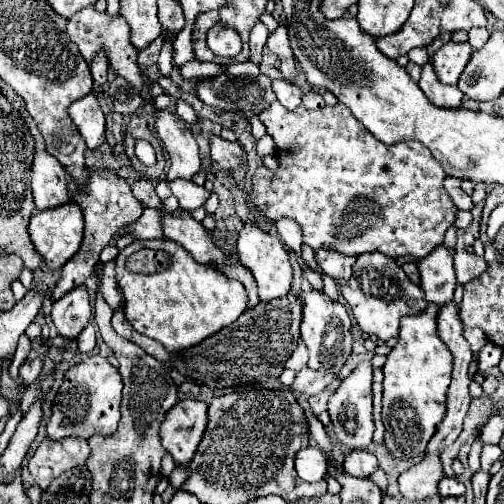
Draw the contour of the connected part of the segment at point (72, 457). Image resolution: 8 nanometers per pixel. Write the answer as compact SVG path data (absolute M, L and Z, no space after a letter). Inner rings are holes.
M46 437L30 459L30 473L34 481L40 485L40 489L46 489L48 483L56 479L60 473L86 465L88 457L90 445L86 439L68 437L54 441Z

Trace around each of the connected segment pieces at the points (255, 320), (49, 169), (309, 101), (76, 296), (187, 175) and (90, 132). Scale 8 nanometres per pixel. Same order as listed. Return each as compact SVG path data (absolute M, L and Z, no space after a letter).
M278 297L272 301L260 301L256 307L246 309L232 325L220 329L218 333L204 339L202 343L182 349L178 353L170 353L158 341L152 341L136 333L132 325L124 319L122 309L114 311L114 317L112 317L112 327L120 337L144 347L144 351L148 351L158 361L170 363L172 369L176 369L190 381L216 387L216 389L238 387L248 383L264 383L264 379L278 379L286 361L290 359L292 351L298 345L300 323L302 323L300 299Z
M38 151L34 155L32 193L34 203L40 211L54 209L72 201L70 175L64 171L62 163L46 151Z
M310 91L310 93L306 93L306 95L302 97L302 105L304 105L306 109L320 109L320 107L324 107L324 99L322 99L320 93Z
M84 285L72 289L52 305L52 321L60 337L72 341L88 325L92 315L88 291Z
M160 111L156 131L168 151L170 169L168 179L192 179L200 171L198 143L192 131L168 111Z
M92 93L74 101L68 107L68 115L86 139L88 149L96 149L104 143L104 113L100 109L98 99Z

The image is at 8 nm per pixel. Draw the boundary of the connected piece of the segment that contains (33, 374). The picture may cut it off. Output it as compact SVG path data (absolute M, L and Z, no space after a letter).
M42 355L36 357L36 359L30 361L30 363L24 363L24 365L20 367L20 377L22 377L22 381L24 381L24 383L34 383L34 381L38 379L38 375L42 373L42 367L44 367L44 357L42 357Z

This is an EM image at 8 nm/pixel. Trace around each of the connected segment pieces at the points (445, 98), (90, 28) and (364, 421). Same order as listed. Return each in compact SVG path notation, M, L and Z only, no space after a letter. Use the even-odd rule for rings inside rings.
M432 61L422 65L422 77L418 81L420 89L424 91L424 95L438 107L458 107L462 101L462 91L458 87L450 87L450 85L442 85L436 77L436 71L432 67Z
M86 7L68 19L68 35L78 45L80 53L84 55L84 59L88 63L94 59L96 51L104 49L108 53L108 61L116 69L116 73L122 75L124 79L128 79L130 83L134 83L134 87L138 89L138 93L142 95L144 101L148 99L150 81L146 81L146 77L140 73L140 67L136 63L138 53L130 43L130 29L122 17L108 17L108 13L98 13L94 7Z
M362 361L354 367L354 371L342 379L340 387L328 401L328 413L332 417L334 435L338 443L348 449L366 449L372 441L374 421L372 421L372 363Z

